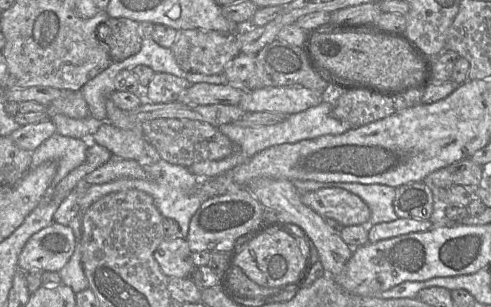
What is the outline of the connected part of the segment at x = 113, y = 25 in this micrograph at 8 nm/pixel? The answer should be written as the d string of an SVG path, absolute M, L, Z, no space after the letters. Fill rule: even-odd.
M109 17L106 20L105 25L109 28L109 32L107 31L107 34L105 33L105 35L102 34L100 38L99 35L96 36L100 42L108 46L109 55L112 62L124 61L125 59L137 54L140 51L143 37L138 32L138 22L128 18Z

